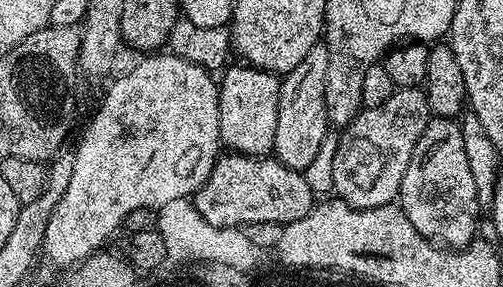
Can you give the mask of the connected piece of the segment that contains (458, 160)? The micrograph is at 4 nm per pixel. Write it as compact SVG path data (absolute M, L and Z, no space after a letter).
M430 117L423 136L419 136L415 144L411 164L407 164L399 205L407 220L411 220L417 231L430 242L446 248L460 248L478 237L479 205L474 177L467 160L467 149L463 146L460 121Z

